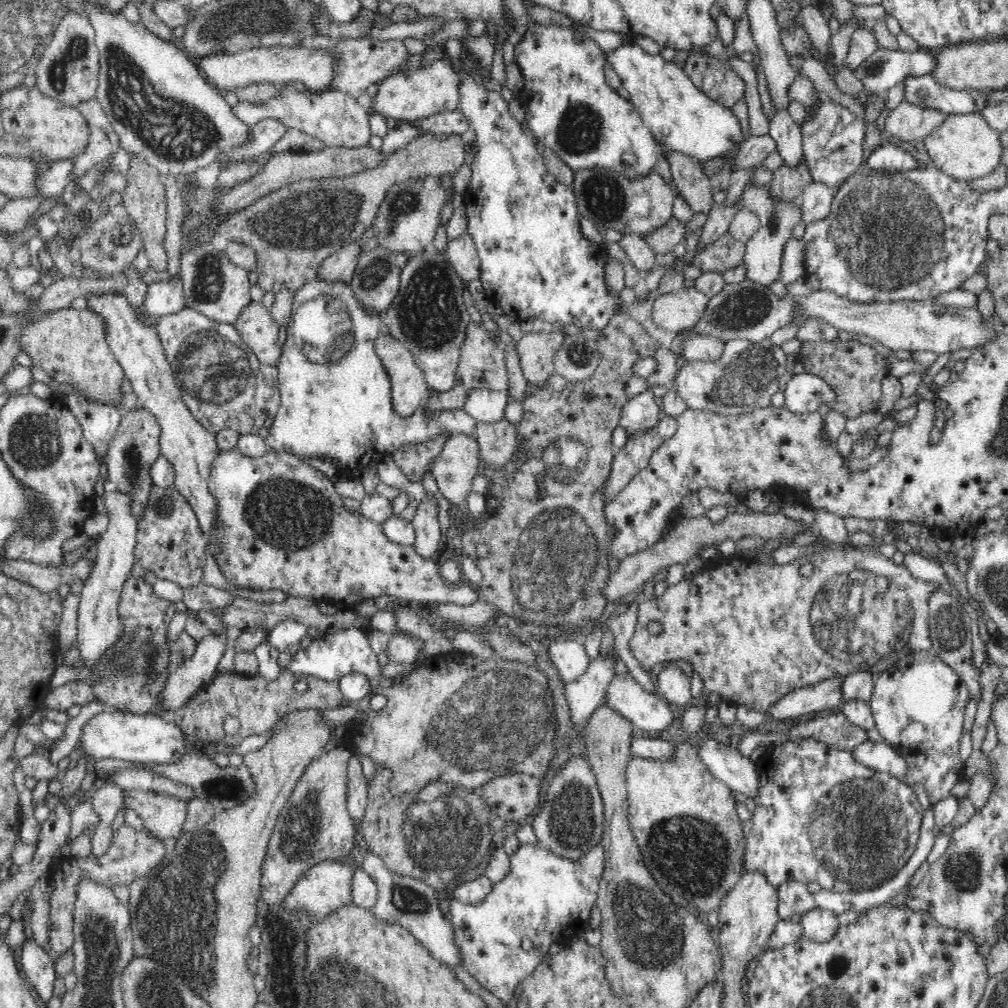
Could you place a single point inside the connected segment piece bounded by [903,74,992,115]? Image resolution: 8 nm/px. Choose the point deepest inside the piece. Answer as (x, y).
(922, 90)

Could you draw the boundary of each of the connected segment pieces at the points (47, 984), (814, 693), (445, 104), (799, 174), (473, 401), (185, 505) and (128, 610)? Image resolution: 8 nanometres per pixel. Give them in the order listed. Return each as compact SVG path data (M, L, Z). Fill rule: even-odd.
M27 937L25 939L20 954L21 972L32 990L38 992L40 1000L47 1005L52 998L54 986L54 957L47 954L41 944L37 944L35 940L29 940Z
M830 678L782 696L778 703L768 708L770 720L808 718L816 716L819 711L834 708L844 701L842 695L843 678Z
M434 61L427 68L420 68L410 74L398 73L386 77L377 86L373 110L387 120L414 121L430 115L450 114L458 106L458 92L455 91L455 74L449 61Z
M802 156L800 164L796 164L796 166L782 164L773 172L772 180L769 182L772 200L801 201L803 190L809 181L808 172L805 156Z
M470 390L465 412L476 422L500 422L505 417L506 406L508 406L507 391L492 390Z
M153 484L142 520L137 520L137 542L134 558L145 572L154 572L160 580L170 580L182 588L202 582L206 564L206 537L200 531L193 508L175 486Z
M130 575L124 582L118 610L120 622L124 625L124 632L120 639L116 640L114 646L106 650L106 654L93 664L85 664L81 660L77 642L74 642L64 655L63 664L70 668L76 667L76 669L86 666L91 676L87 681L71 681L50 690L44 704L47 709L64 712L72 704L83 706L94 699L100 699L107 706L107 710L122 712L129 710L134 714L150 714L158 717L170 716L165 708L158 708L158 710L155 708L159 705L159 692L172 672L168 670L168 657L172 645L168 643L170 641L168 625L176 612L175 603L158 598L153 588L142 577L135 578ZM126 637L132 637L132 640L125 640ZM125 657L126 660L131 659L130 665L132 666L125 672L117 672L116 665L121 665Z

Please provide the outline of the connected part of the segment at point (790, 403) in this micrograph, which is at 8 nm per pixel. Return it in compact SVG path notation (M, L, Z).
M797 369L783 392L785 406L794 413L812 413L822 404L832 404L835 390L824 379L814 377L803 369Z

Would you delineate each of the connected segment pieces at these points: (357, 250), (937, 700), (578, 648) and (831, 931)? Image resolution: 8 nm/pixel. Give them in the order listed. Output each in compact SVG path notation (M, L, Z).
M356 242L342 245L322 262L320 275L326 279L336 279L336 281L344 281L344 283L351 282L358 258L363 251L364 248L361 248Z
M932 650L894 659L891 665L886 667L886 670L883 670L882 673L876 676L874 690L869 700L870 710L872 711L876 728L880 735L884 737L884 742L892 745L892 747L894 747L894 749L896 749L896 751L906 759L906 763L908 763L908 776L904 778L903 782L912 788L918 783L924 785L930 802L934 803L950 796L949 792L951 791L951 788L956 783L966 779L963 771L965 768L965 762L962 762L962 758L958 754L958 746L964 732L964 730L962 730L962 725L964 724L964 710L966 708L966 704L968 704L969 698L969 690L967 689L967 685L961 680L961 677L949 666L949 664L946 664L936 655L936 653L933 653Z
M558 639L550 643L549 653L560 677L566 683L578 679L589 668L590 659L584 640Z
M816 908L802 915L803 937L808 941L828 943L840 928L838 917L831 911Z

